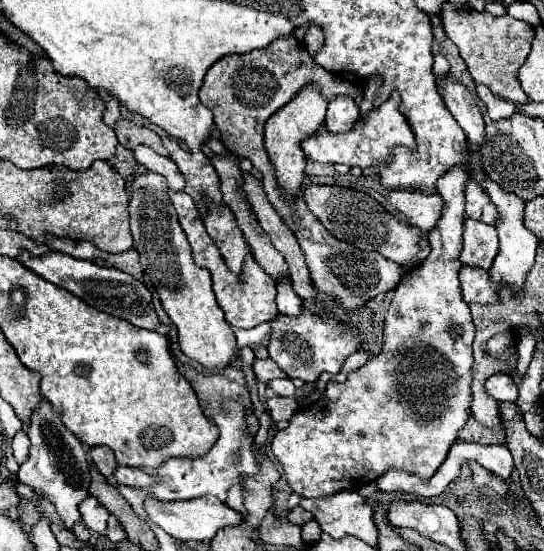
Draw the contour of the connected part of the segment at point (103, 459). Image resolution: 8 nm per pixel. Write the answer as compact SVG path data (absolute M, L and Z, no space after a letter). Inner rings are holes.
M93 447L91 449L91 457L93 457L93 463L95 467L107 477L107 481L113 481L113 471L117 467L117 461L115 461L115 455L109 447Z

